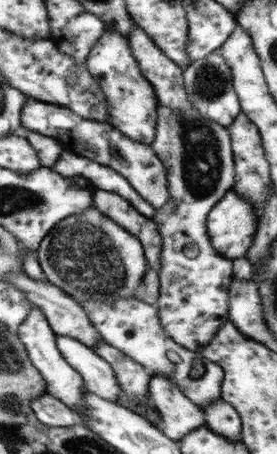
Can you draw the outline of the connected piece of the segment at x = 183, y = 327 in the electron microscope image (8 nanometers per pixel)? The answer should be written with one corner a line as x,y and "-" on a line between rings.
135,22
132,33
129,33
128,43
132,48
132,55
140,67
144,78
149,81
158,97
158,121
156,123
156,137
150,143
153,151
167,169
167,181
170,198
165,205
155,208
151,217
162,240
161,269
159,269
159,297
155,304
157,317
165,333
177,345
185,349
197,351
207,346
215,337
217,330
228,321
229,283
233,278
232,260
225,259
212,247
207,235
207,219
212,207
228,194
235,185
234,164
232,159
231,137
228,128
213,122
201,115
188,99
187,86
183,80
183,69
160,51
147,34

